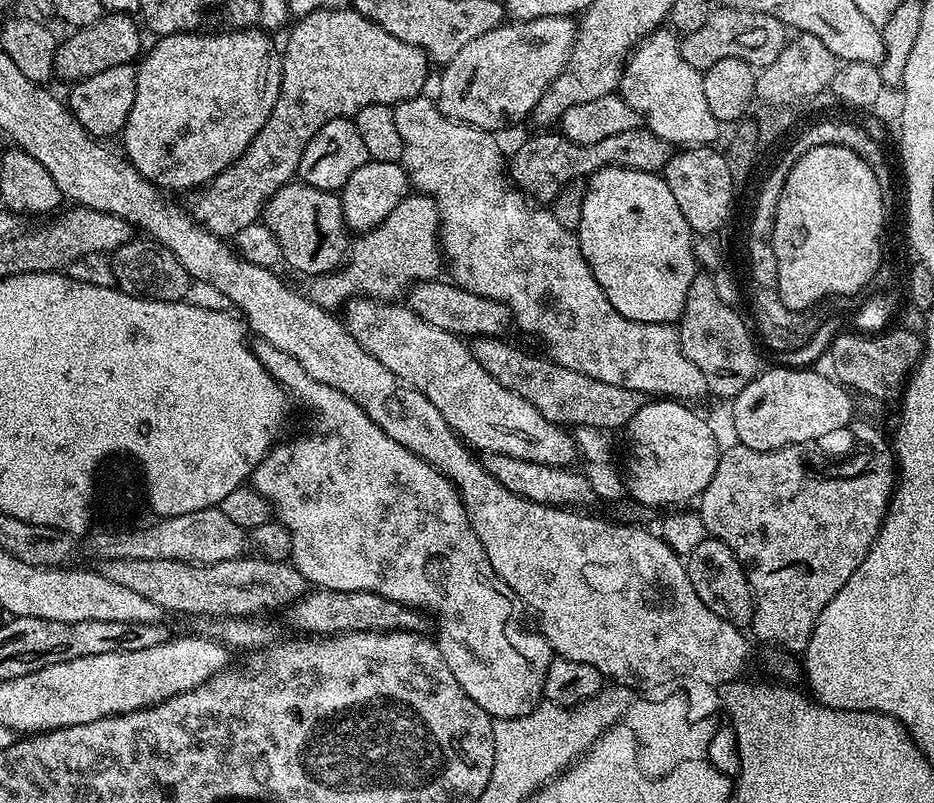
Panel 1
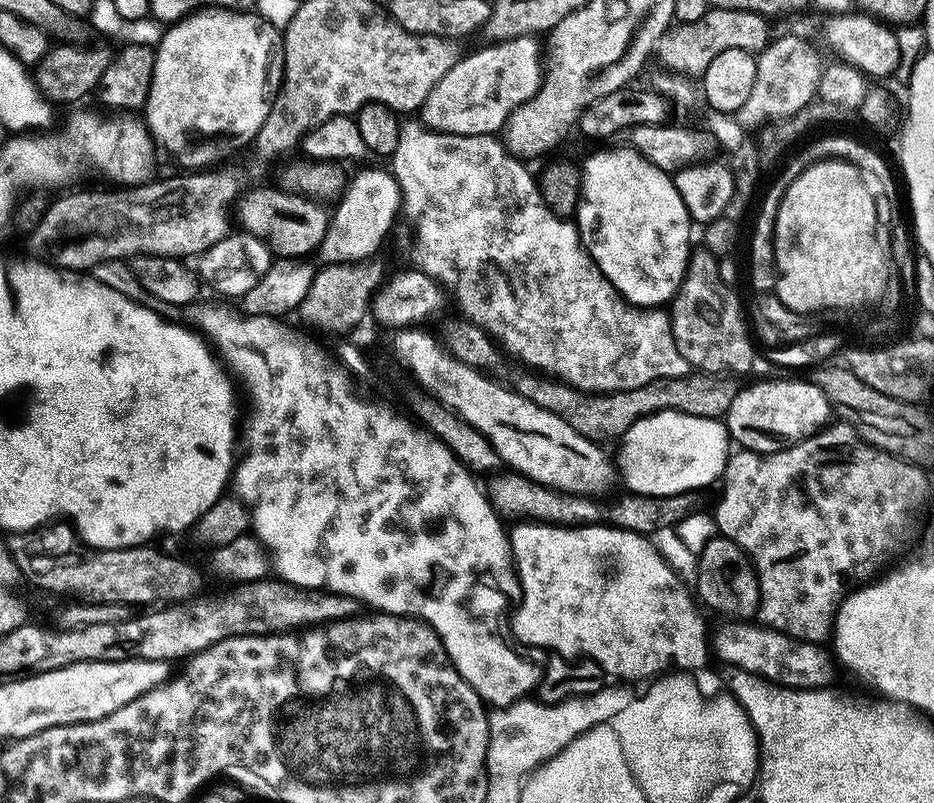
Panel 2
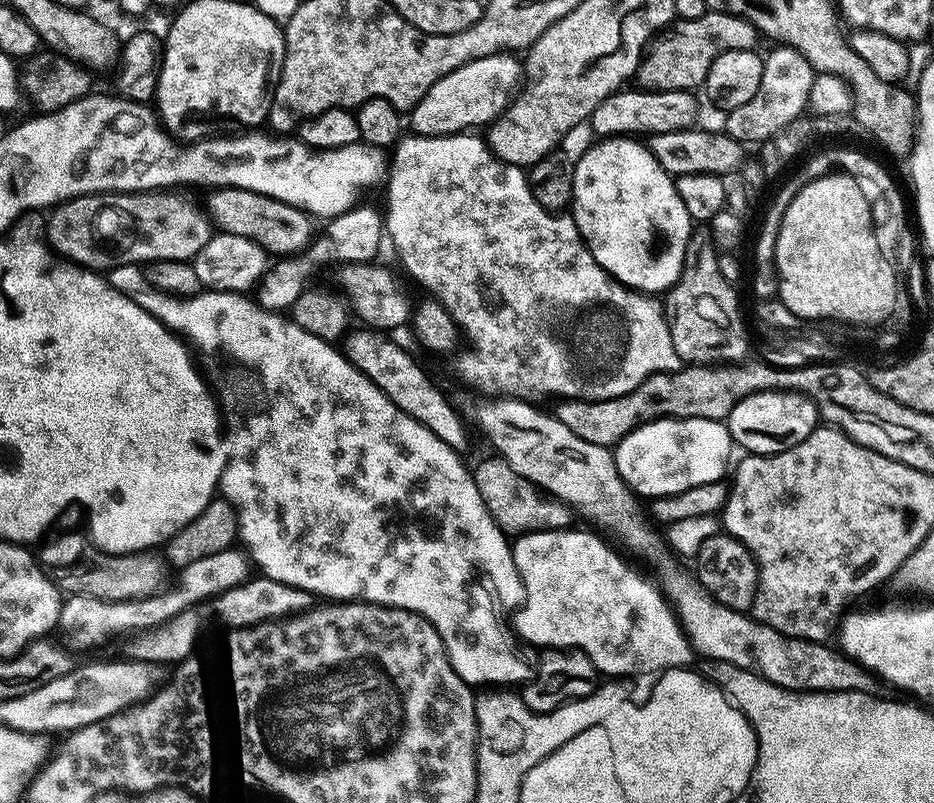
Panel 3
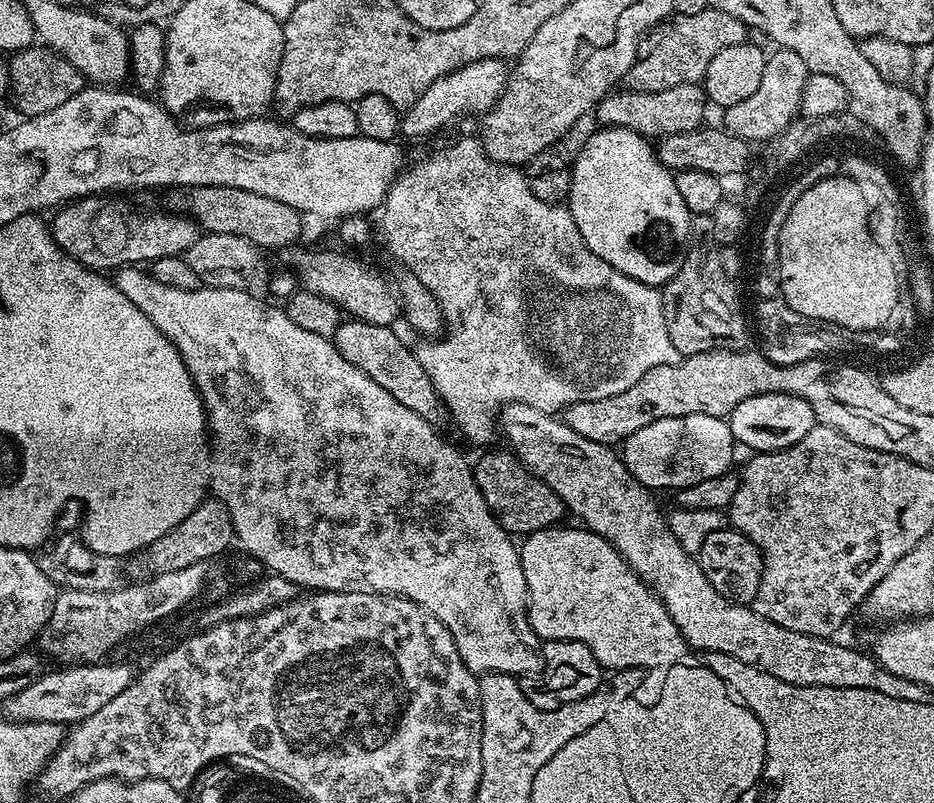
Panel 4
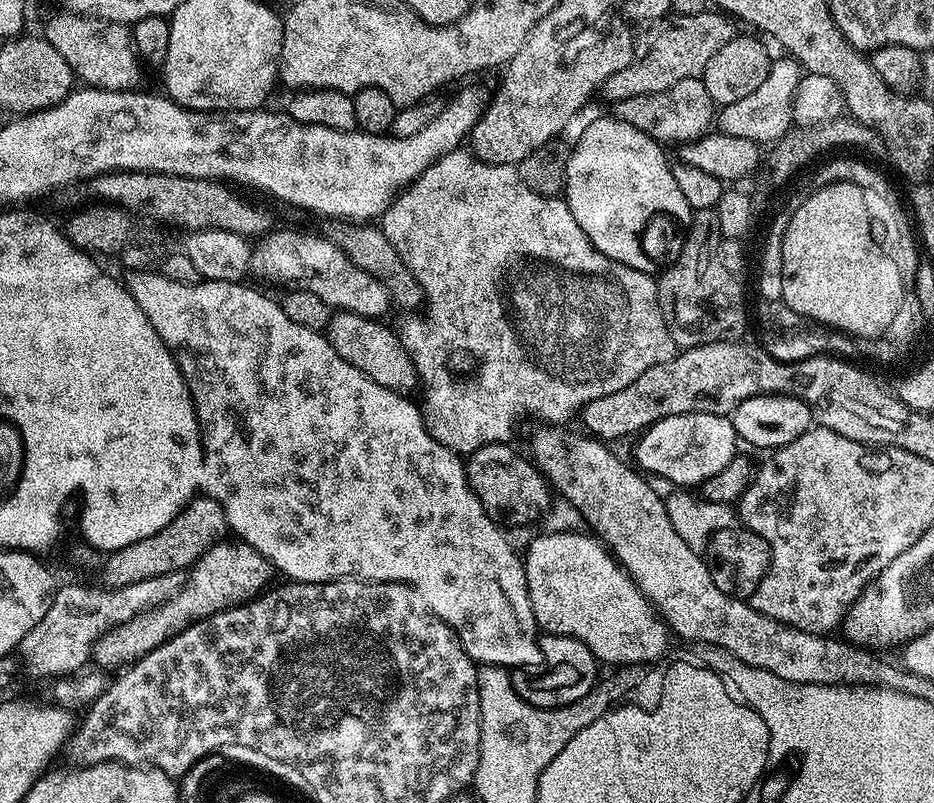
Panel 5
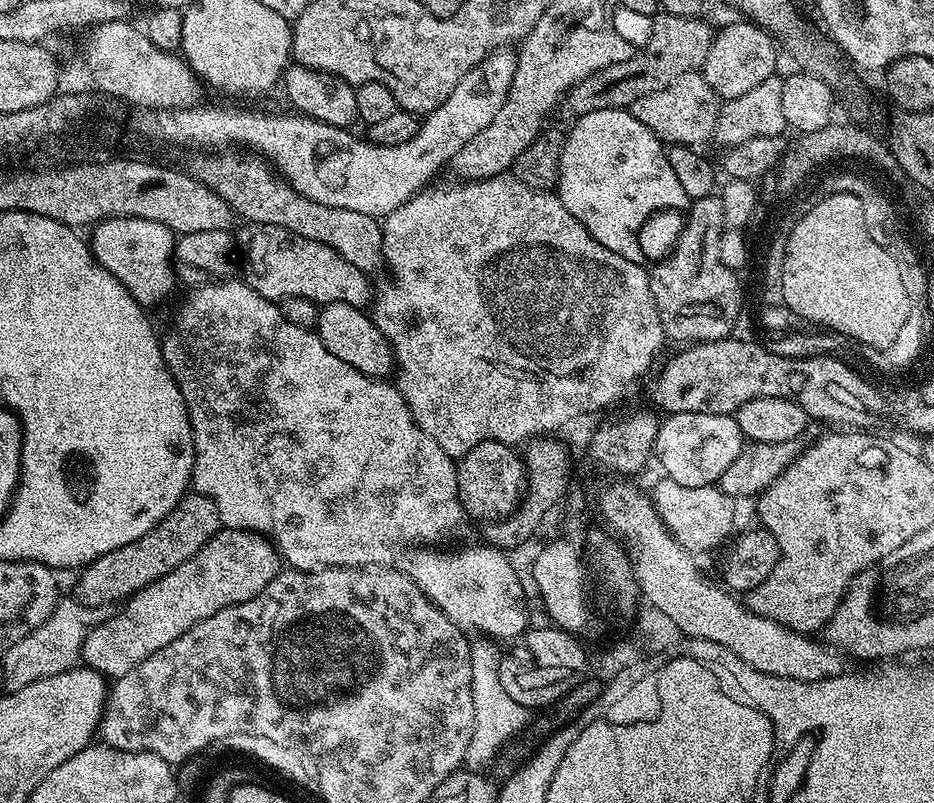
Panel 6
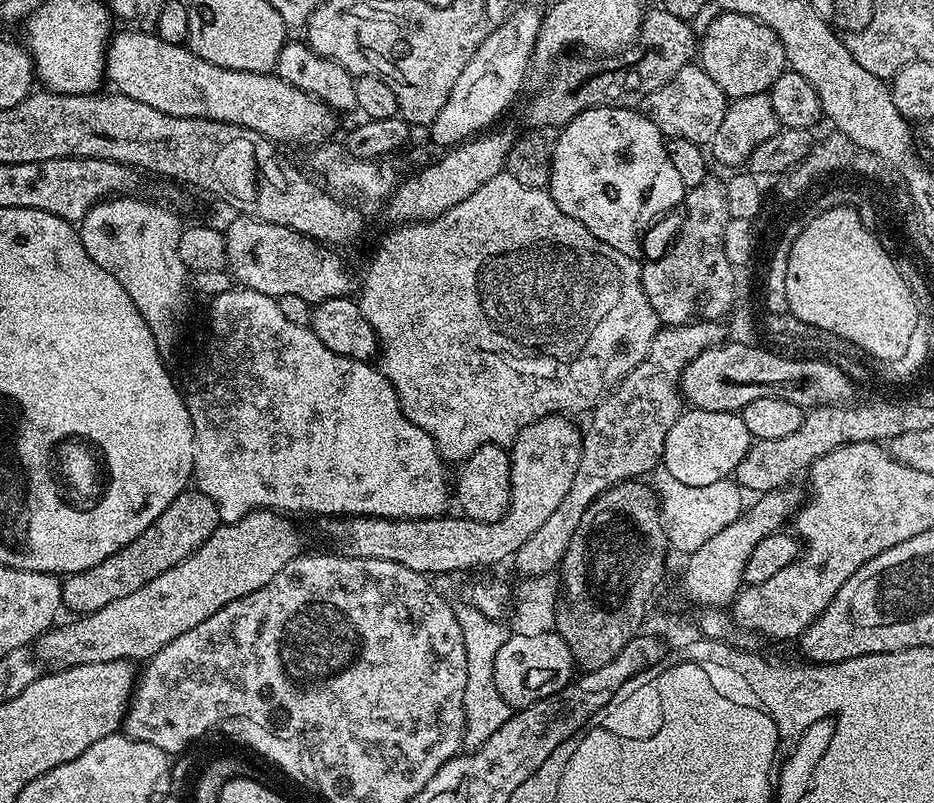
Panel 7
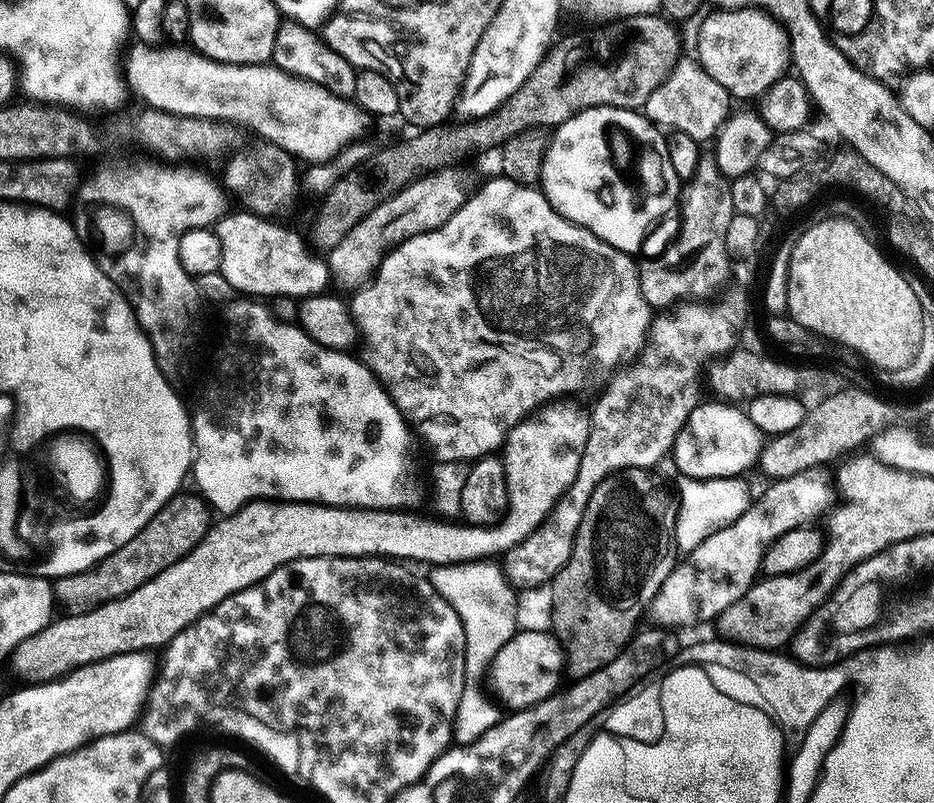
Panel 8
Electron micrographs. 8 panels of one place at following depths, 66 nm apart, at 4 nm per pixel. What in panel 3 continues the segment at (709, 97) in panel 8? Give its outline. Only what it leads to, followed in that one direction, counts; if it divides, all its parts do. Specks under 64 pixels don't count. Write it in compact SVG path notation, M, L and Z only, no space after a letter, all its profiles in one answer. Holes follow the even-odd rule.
M623 88L607 96L595 107L588 119L589 126L599 137L612 138L617 135L640 134L636 132L670 133L674 130L693 127L698 114L698 102L691 91L685 89L645 90Z

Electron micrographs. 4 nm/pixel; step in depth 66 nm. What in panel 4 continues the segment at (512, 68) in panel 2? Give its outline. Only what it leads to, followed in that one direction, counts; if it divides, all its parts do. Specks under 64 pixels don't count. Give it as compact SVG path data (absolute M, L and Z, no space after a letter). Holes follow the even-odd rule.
M500 58L479 60L431 84L422 94L422 98L418 98L409 108L403 109L400 117L400 136L432 136L439 128L454 123L463 112L489 112L498 103L508 85L510 72L507 67L504 69L504 64L505 61Z

